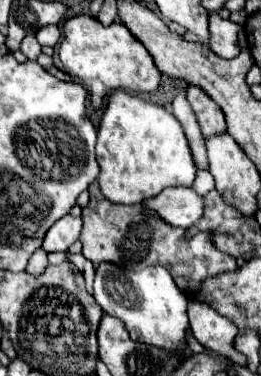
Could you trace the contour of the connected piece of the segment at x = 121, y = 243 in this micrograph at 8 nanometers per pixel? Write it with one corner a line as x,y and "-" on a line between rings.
97,180
89,186
89,194
91,200
83,208
83,230
79,240
83,244
83,256
95,266
107,260
117,266
125,266
127,270
141,270
145,266
161,264
171,272
175,284
183,292
197,292
207,278
237,270
235,258
217,250
211,232
197,232
187,238
185,228
167,224
155,210
149,210
143,204
121,206
109,202
101,194

